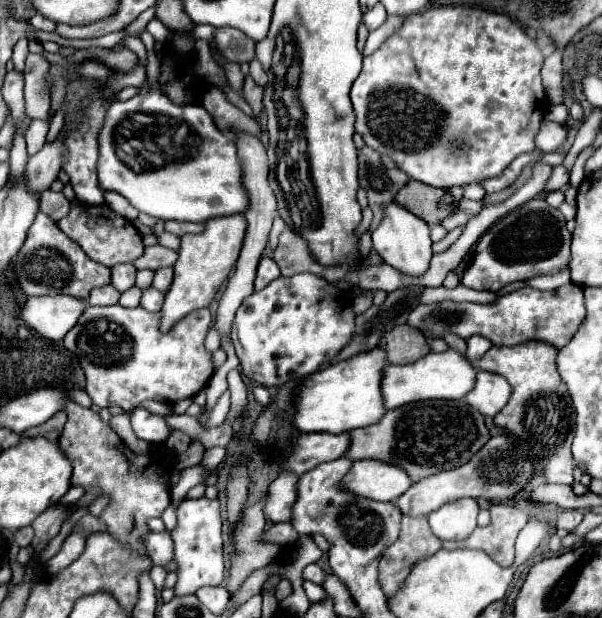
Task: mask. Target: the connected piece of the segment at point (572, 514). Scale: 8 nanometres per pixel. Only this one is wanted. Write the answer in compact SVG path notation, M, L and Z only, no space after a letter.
M561 510L559 518L557 518L557 528L565 528L569 532L573 532L583 520L583 512L581 510Z

